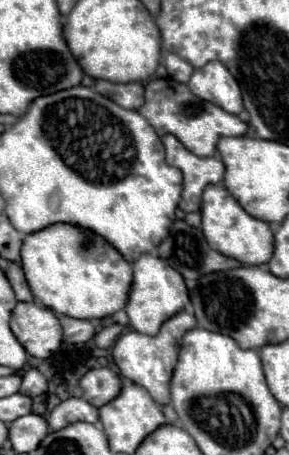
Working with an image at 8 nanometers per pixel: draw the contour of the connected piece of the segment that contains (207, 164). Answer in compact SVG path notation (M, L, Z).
M167 134L161 138L167 154L167 164L183 172L183 194L179 208L183 212L197 212L201 208L201 194L207 184L221 182L225 166L217 156L201 158L189 152L175 136Z

